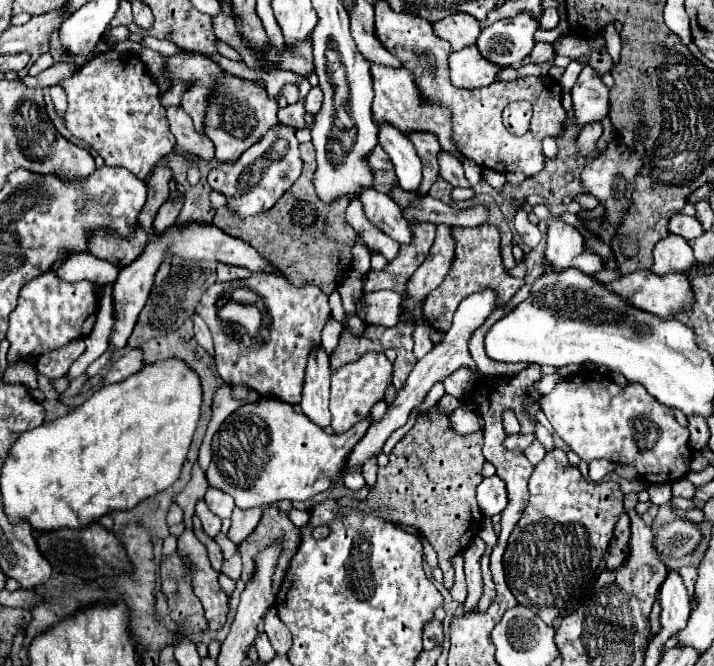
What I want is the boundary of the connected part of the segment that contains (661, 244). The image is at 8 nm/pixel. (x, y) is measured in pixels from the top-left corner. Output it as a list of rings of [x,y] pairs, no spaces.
[[[668,232],[654,246],[654,266],[652,266],[652,272],[656,272],[656,274],[666,274],[666,272],[672,272],[672,270],[688,272],[692,262],[694,262],[692,248],[678,234]]]

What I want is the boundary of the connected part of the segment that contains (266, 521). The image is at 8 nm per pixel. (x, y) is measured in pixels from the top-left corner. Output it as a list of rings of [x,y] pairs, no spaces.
[[[264,508],[264,516],[262,516],[258,528],[248,536],[248,540],[244,540],[240,544],[240,556],[244,562],[244,570],[242,570],[244,584],[248,584],[248,580],[252,580],[252,576],[254,576],[256,552],[260,548],[268,548],[268,544],[272,544],[272,540],[276,540],[276,536],[296,540],[296,548],[300,544],[300,530],[288,520],[288,514],[280,512],[276,508]]]

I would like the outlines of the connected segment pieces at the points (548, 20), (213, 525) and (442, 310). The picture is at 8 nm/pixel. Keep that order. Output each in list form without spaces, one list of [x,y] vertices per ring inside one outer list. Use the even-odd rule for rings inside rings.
[[[548,8],[548,10],[544,10],[544,14],[542,14],[542,18],[540,18],[540,28],[542,30],[552,30],[552,28],[556,28],[558,26],[558,12],[556,12],[556,8]]]
[[[198,500],[196,502],[196,516],[202,520],[202,528],[208,536],[216,536],[220,532],[220,526],[222,526],[222,520],[206,506],[204,500]]]
[[[482,224],[476,228],[452,228],[452,234],[456,238],[456,256],[448,276],[440,285],[442,296],[432,296],[432,312],[424,312],[424,316],[442,332],[446,332],[452,326],[452,314],[460,304],[460,300],[466,298],[468,294],[492,288],[504,294],[504,304],[506,304],[516,294],[516,290],[524,286],[524,280],[506,276],[500,258],[500,234],[492,224]]]

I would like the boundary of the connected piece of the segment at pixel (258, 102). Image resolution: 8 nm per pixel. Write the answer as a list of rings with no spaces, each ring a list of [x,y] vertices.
[[[232,74],[220,78],[220,84],[216,86],[214,96],[210,98],[208,112],[206,112],[206,136],[216,146],[216,158],[220,162],[236,162],[242,152],[246,152],[252,144],[256,144],[272,126],[278,124],[276,112],[278,112],[278,100],[281,96],[293,96],[293,103],[299,100],[299,90],[294,84],[286,84],[279,94],[268,96],[266,88],[262,84],[236,78]]]

